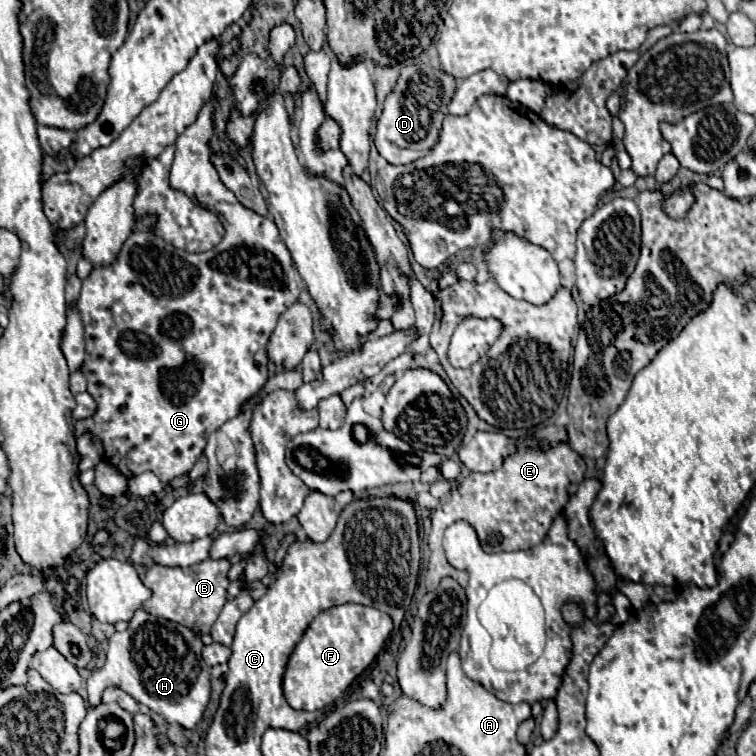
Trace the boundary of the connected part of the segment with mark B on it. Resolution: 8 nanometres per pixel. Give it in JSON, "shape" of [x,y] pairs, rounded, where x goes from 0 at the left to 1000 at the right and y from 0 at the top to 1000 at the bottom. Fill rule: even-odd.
{"shape":[[[270,741],[259,749],[251,751],[235,751],[235,749],[214,749],[214,746],[201,746],[190,762],[190,772],[201,780],[201,791],[190,796],[190,807],[243,825],[246,831],[251,831],[254,836],[259,836],[259,841],[270,841],[278,836],[280,825],[286,823],[296,796],[299,796],[299,780],[302,780],[302,754],[304,754],[304,743],[296,741]]]}

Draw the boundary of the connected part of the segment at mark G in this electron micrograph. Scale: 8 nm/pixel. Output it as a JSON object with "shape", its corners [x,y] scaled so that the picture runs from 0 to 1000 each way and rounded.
{"shape":[[[280,127],[270,138],[270,143],[265,146],[259,161],[254,167],[249,167],[243,172],[243,177],[233,185],[233,206],[230,206],[228,228],[225,228],[228,249],[241,251],[254,265],[262,265],[262,270],[267,270],[267,272],[272,272],[283,280],[291,280],[299,288],[299,312],[283,328],[283,344],[280,344],[280,336],[275,339],[275,333],[249,336],[243,331],[225,331],[225,323],[220,323],[214,315],[201,310],[198,299],[201,299],[204,288],[193,286],[185,294],[180,294],[175,312],[167,317],[167,323],[164,323],[164,328],[156,339],[156,347],[151,352],[143,352],[143,354],[124,354],[122,362],[108,373],[108,389],[106,389],[103,402],[101,402],[101,410],[103,410],[103,415],[108,421],[108,429],[111,429],[111,450],[114,450],[114,476],[111,476],[108,487],[111,487],[111,497],[116,503],[116,519],[122,521],[122,526],[127,526],[127,537],[130,537],[124,550],[119,550],[114,556],[106,556],[101,561],[101,577],[108,574],[111,569],[127,574],[132,579],[135,590],[138,590],[140,608],[146,614],[151,614],[167,632],[175,632],[175,630],[188,627],[193,622],[201,622],[212,632],[214,640],[222,640],[225,635],[230,635],[235,630],[243,630],[254,622],[254,616],[262,611],[262,606],[270,598],[272,579],[278,577],[278,571],[291,566],[291,561],[296,561],[299,556],[310,553],[317,545],[320,532],[325,526],[336,524],[344,516],[344,511],[352,508],[352,503],[354,503],[354,466],[352,466],[352,460],[354,460],[354,450],[360,444],[360,434],[365,434],[365,423],[389,399],[394,399],[394,392],[397,392],[397,365],[392,362],[392,354],[386,349],[381,328],[376,328],[376,323],[370,317],[370,307],[368,307],[365,296],[360,296],[357,288],[349,288],[349,286],[323,275],[312,265],[310,254],[296,249],[291,233],[286,233],[286,222],[280,222],[278,188],[283,183],[283,148],[286,146],[288,146],[288,132]]]}

